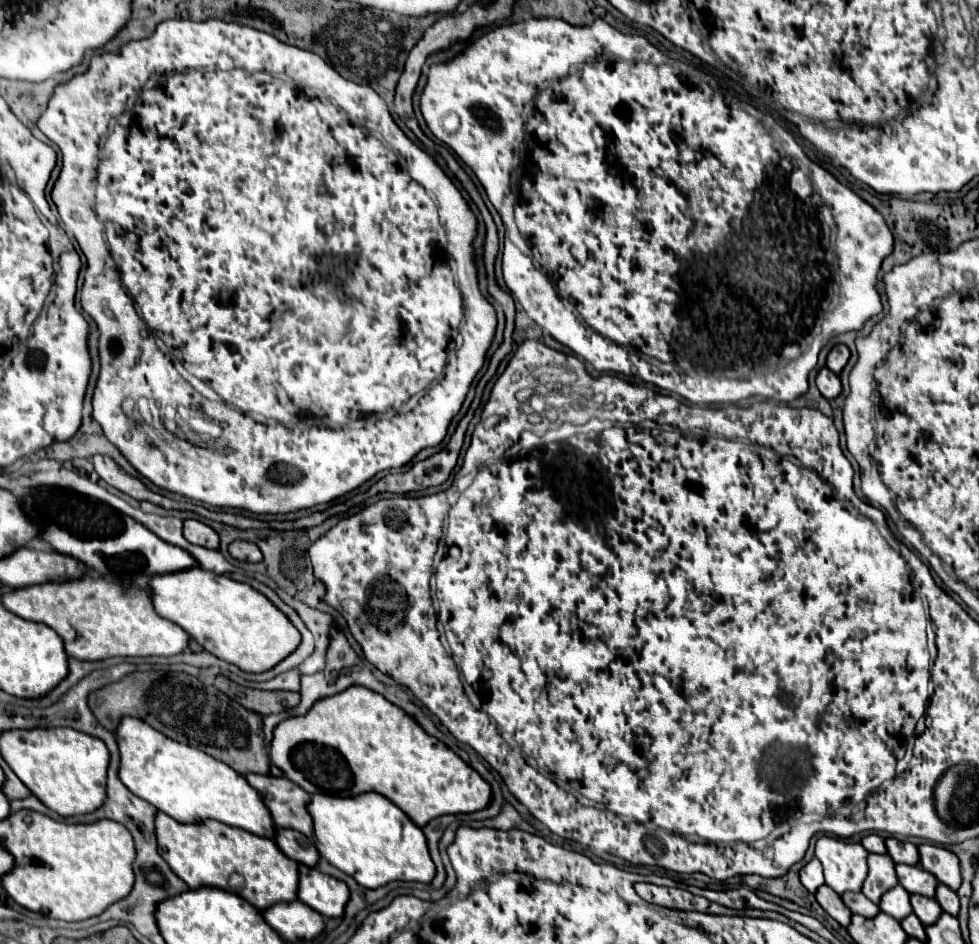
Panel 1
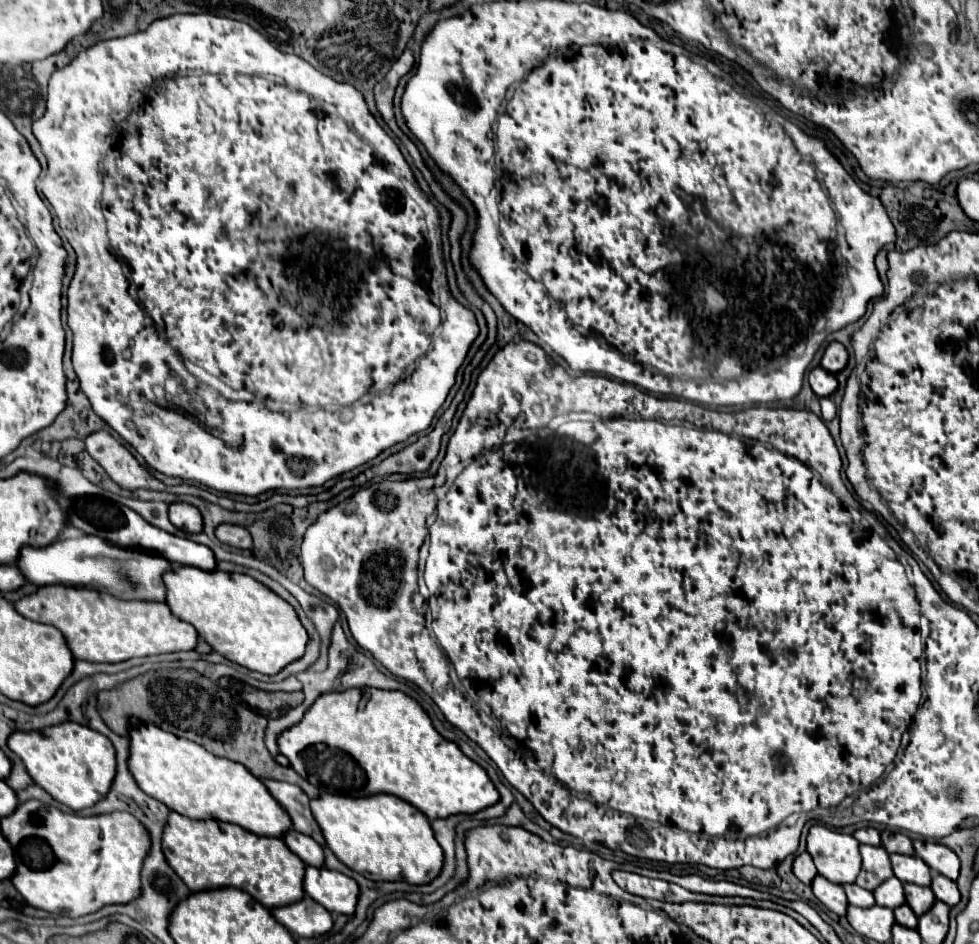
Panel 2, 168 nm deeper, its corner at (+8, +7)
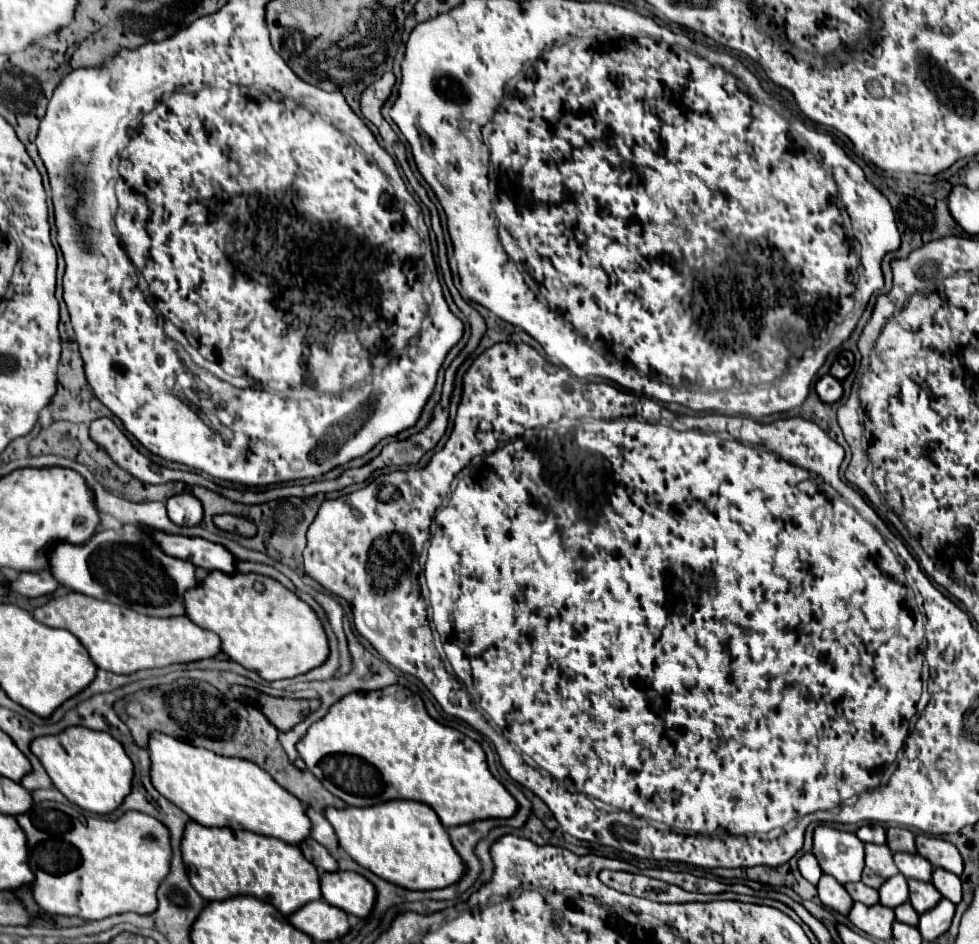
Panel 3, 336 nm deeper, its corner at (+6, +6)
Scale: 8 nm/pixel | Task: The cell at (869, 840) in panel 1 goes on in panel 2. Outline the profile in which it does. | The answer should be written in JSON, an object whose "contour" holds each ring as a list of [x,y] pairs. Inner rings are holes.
{"contour":[[[865,826],[865,828],[859,828],[855,834],[853,834],[861,844],[871,844],[871,846],[881,846],[881,840],[879,840],[879,830],[871,828],[871,826]]]}

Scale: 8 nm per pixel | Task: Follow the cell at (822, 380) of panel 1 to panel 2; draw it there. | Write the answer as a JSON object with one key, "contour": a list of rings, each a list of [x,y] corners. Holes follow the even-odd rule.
{"contour":[[[823,368],[811,370],[811,374],[809,374],[809,384],[811,384],[811,388],[813,388],[813,392],[815,392],[817,396],[831,396],[831,394],[837,390],[837,386],[839,386],[835,374],[825,372]]]}

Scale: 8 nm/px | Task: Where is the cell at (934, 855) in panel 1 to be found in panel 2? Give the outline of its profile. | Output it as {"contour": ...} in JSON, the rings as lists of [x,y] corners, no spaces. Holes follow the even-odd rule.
{"contour":[[[915,840],[913,842],[915,854],[937,874],[943,874],[951,880],[957,880],[959,876],[959,858],[957,854],[939,844],[939,842],[929,842],[929,840]]]}

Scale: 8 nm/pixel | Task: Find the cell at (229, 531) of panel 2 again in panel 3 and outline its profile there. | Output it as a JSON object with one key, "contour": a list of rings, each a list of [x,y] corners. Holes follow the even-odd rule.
{"contour":[[[217,515],[213,517],[215,527],[219,527],[221,531],[229,531],[229,533],[237,533],[241,537],[253,537],[257,533],[257,527],[243,519],[243,517],[233,517],[233,515]]]}

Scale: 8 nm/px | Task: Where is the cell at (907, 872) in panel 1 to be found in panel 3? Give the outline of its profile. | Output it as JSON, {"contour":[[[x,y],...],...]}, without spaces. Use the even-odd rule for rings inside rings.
{"contour":[[[895,853],[895,865],[899,873],[903,873],[907,879],[931,881],[933,867],[927,859],[919,857],[917,853]]]}

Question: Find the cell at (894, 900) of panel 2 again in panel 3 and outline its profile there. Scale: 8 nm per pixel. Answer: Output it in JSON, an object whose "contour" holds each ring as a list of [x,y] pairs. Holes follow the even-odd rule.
{"contour":[[[899,873],[895,877],[891,877],[889,881],[885,881],[879,887],[879,903],[885,907],[895,909],[897,905],[901,905],[903,901],[909,899],[909,889],[907,889],[907,879]]]}

